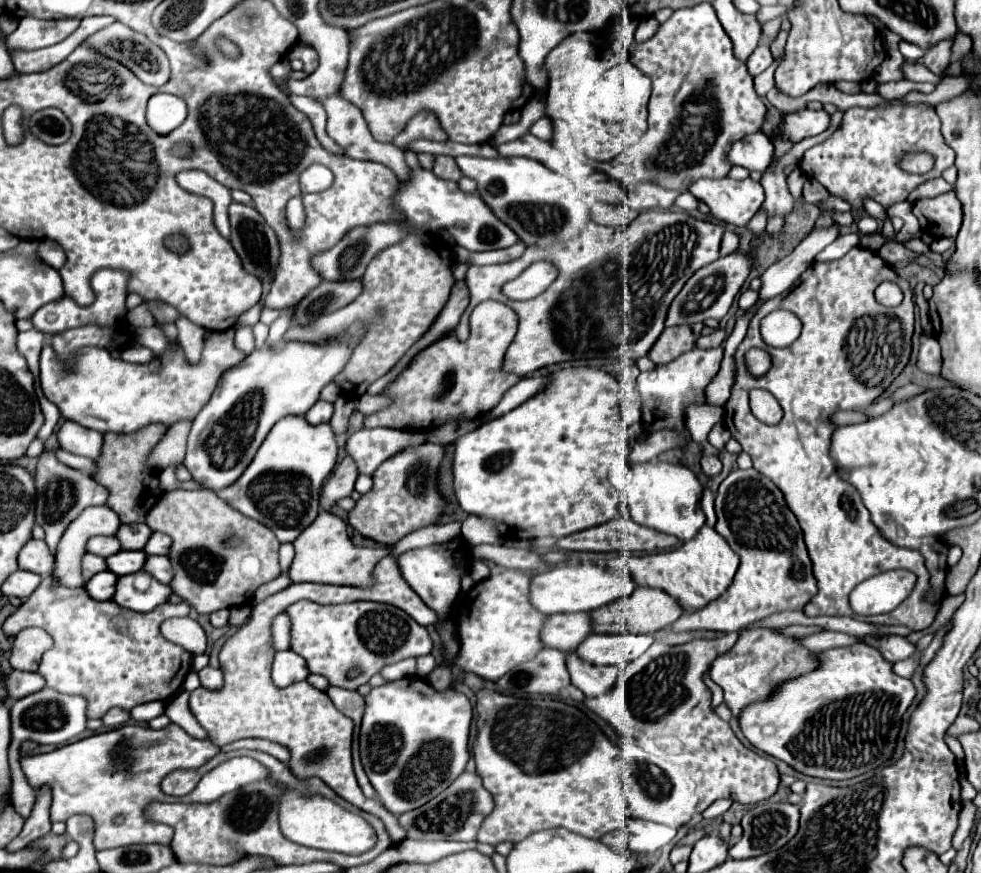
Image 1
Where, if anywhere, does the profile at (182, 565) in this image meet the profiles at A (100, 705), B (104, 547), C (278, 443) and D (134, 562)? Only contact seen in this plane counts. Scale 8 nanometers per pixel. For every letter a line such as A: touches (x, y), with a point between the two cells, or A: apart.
A: touches (188, 603)
B: apart
C: touches (249, 516)
D: apart

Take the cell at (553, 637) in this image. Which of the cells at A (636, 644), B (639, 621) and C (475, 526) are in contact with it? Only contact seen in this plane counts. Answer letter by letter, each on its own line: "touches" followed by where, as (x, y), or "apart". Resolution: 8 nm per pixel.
A: touches (581, 641)
B: touches (591, 623)
C: apart

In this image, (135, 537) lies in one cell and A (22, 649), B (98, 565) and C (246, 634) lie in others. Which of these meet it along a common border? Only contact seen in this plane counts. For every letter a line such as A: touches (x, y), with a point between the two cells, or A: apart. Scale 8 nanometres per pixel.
A: apart
B: apart
C: apart

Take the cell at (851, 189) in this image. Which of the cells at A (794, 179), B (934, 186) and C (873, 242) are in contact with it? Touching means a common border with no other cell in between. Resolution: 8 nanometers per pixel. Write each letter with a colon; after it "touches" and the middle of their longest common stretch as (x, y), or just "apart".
A: touches (801, 171)
B: touches (921, 184)
C: apart

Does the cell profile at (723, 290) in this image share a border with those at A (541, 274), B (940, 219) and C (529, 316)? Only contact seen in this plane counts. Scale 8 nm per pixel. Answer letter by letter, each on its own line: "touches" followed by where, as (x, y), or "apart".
A: apart
B: apart
C: touches (683, 287)

